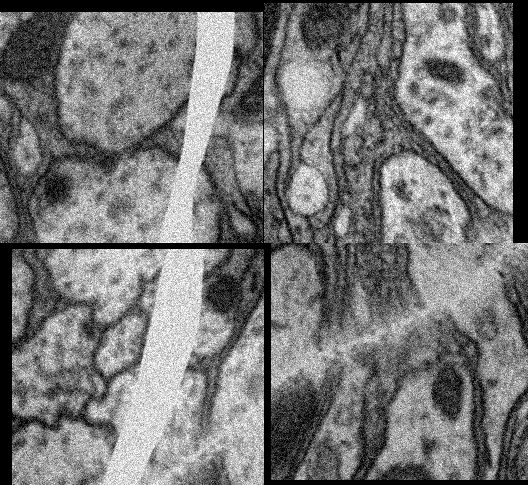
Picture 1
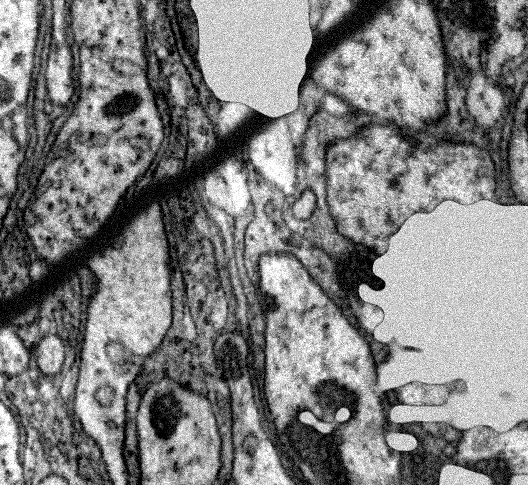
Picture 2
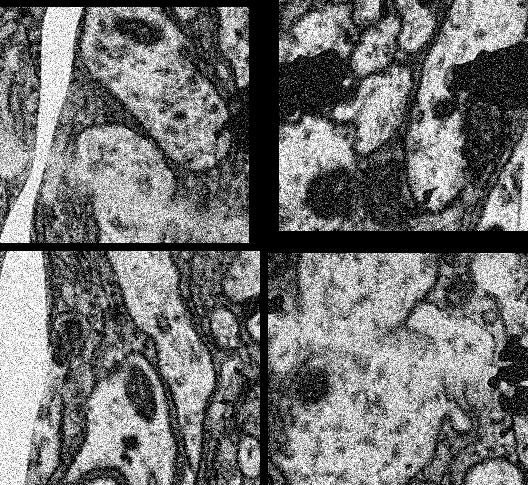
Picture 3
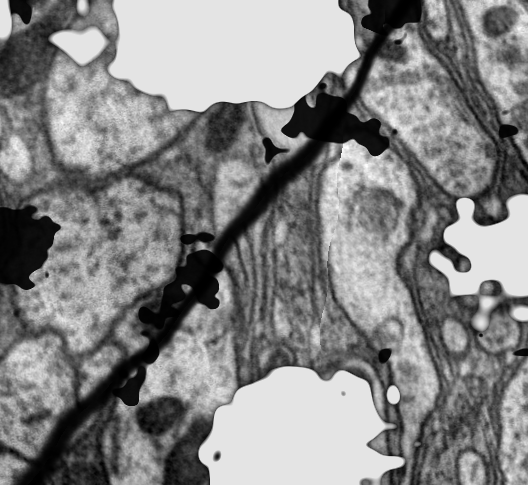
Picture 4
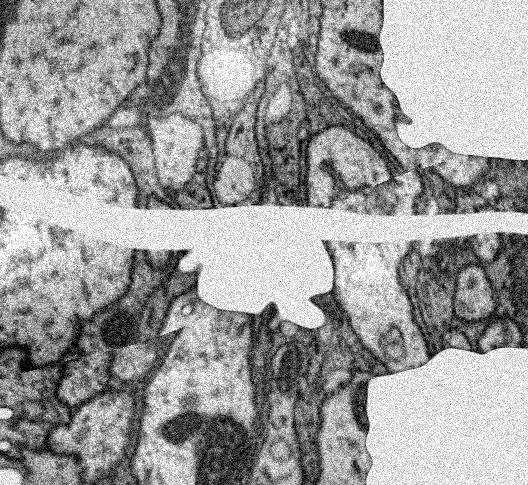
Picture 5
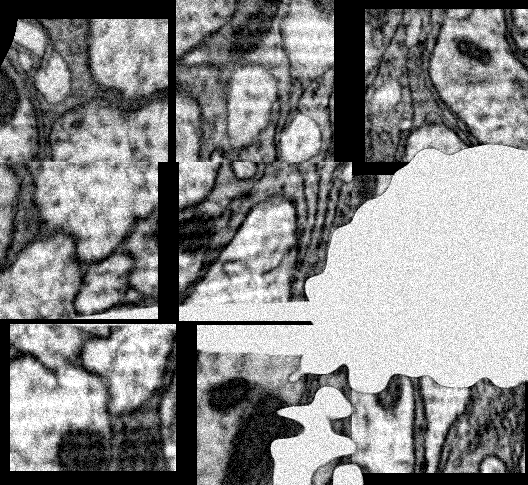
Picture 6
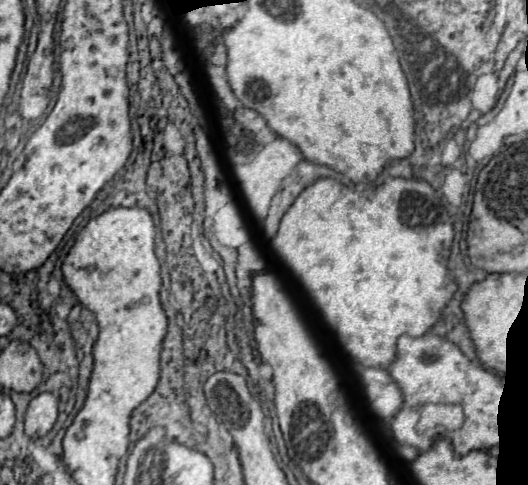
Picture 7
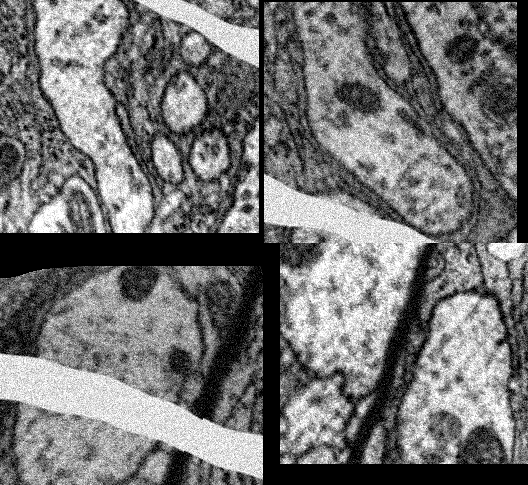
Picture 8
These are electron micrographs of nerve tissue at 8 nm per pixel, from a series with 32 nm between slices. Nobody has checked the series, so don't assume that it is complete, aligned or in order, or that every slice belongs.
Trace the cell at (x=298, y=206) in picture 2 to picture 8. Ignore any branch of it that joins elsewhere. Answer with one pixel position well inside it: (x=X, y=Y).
(x=354, y=291)

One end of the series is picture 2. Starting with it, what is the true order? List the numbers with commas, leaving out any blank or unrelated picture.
2, 4, 6, 5, 1, 3, 8, 7

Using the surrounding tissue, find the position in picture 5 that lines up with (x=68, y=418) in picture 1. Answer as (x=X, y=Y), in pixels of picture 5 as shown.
(x=31, y=448)

